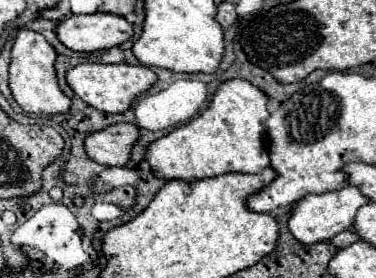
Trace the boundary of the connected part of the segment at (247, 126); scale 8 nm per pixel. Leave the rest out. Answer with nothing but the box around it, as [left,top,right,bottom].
[145,78,269,184]

